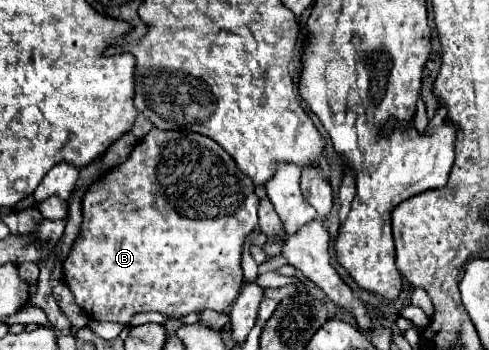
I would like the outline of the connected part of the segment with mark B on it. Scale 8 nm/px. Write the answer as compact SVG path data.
M154 128L134 146L132 154L122 164L118 164L116 168L112 168L106 174L102 174L86 190L86 194L82 198L82 226L80 226L80 234L74 240L72 248L70 248L68 258L62 262L62 270L66 274L66 286L74 294L76 304L90 318L118 322L122 326L130 326L132 316L140 314L140 312L162 312L162 314L166 314L170 318L180 318L180 316L192 314L196 310L224 312L236 300L236 296L240 294L242 282L244 282L242 268L240 268L240 254L242 254L244 238L258 226L256 208L258 208L258 196L254 194L252 180L244 172L240 172L240 168L236 166L232 156L220 144L216 144L208 136L194 134L194 132L156 130Z

